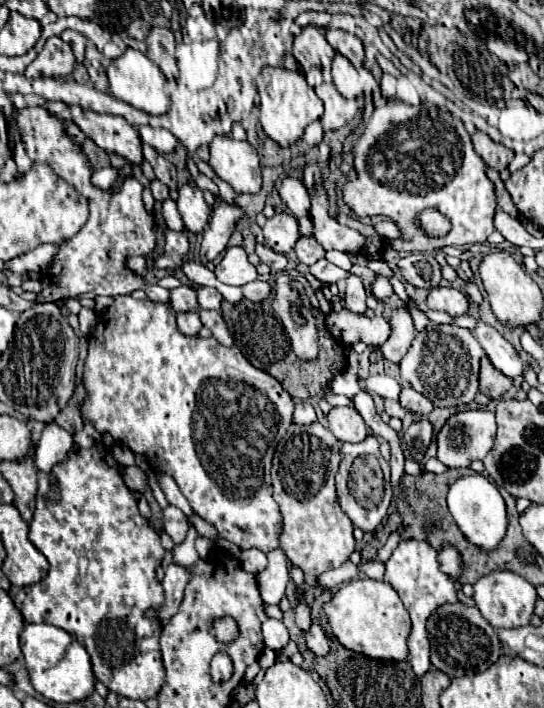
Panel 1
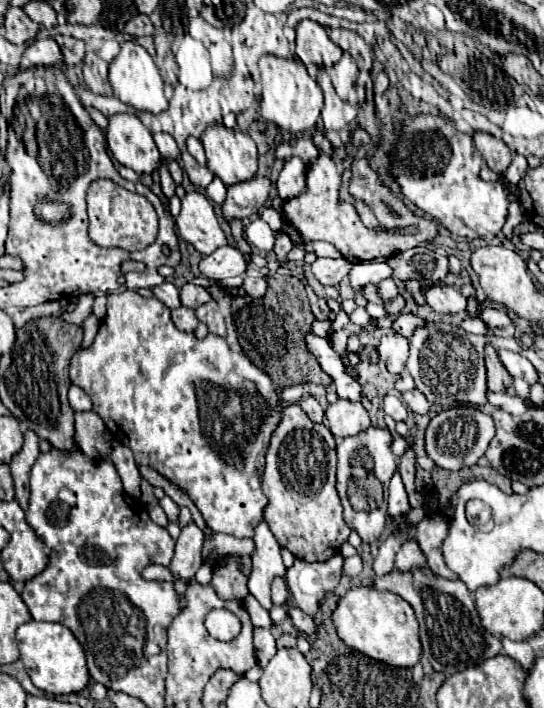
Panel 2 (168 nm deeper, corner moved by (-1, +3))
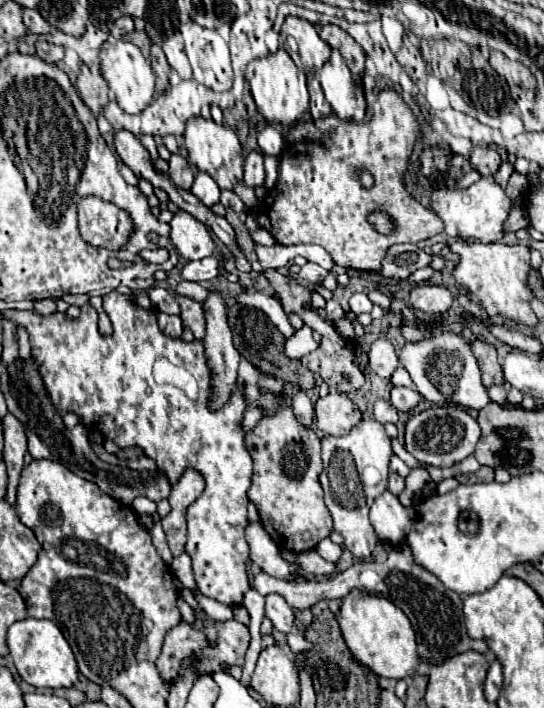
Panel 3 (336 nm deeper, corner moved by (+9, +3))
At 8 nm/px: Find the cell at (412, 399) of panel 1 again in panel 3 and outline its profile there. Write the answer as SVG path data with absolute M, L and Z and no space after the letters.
M392 388L392 398L390 402L402 410L402 412L408 412L412 410L418 402L420 402L420 394L414 390L414 388Z

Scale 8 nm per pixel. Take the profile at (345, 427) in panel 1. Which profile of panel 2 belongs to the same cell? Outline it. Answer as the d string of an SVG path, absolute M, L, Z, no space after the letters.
M338 398L326 410L328 428L336 438L356 436L370 426L370 416L360 402L350 402Z

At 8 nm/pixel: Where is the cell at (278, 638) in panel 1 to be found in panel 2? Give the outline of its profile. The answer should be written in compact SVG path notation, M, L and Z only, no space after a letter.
M248 594L248 596L244 598L244 608L246 608L246 612L250 614L250 620L252 620L252 624L254 624L254 626L274 628L274 624L272 624L272 620L270 620L268 610L266 610L266 608L262 608L262 606L258 604L258 600L256 600L252 594Z

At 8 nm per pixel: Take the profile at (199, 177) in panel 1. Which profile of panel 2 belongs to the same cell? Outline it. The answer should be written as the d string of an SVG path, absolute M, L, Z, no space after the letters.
M188 152L182 154L182 162L184 162L184 170L186 170L190 182L192 182L196 188L206 188L206 186L212 182L214 174L212 174L206 166L200 166Z

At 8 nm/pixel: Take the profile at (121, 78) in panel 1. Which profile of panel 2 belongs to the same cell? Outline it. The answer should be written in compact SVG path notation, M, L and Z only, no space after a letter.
M124 42L118 56L110 62L110 84L114 90L114 96L118 96L124 104L132 106L134 110L158 114L168 108L168 100L164 98L164 82L160 78L160 72L152 60L152 56L142 48L138 42Z

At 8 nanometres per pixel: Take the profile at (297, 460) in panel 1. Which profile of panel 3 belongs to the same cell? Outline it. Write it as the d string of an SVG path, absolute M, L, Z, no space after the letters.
M284 404L278 414L262 418L250 432L246 432L246 448L254 460L248 496L260 514L264 530L282 550L296 554L314 550L318 542L328 538L334 530L318 480L322 474L322 458L316 432L302 426L294 418L292 408Z

